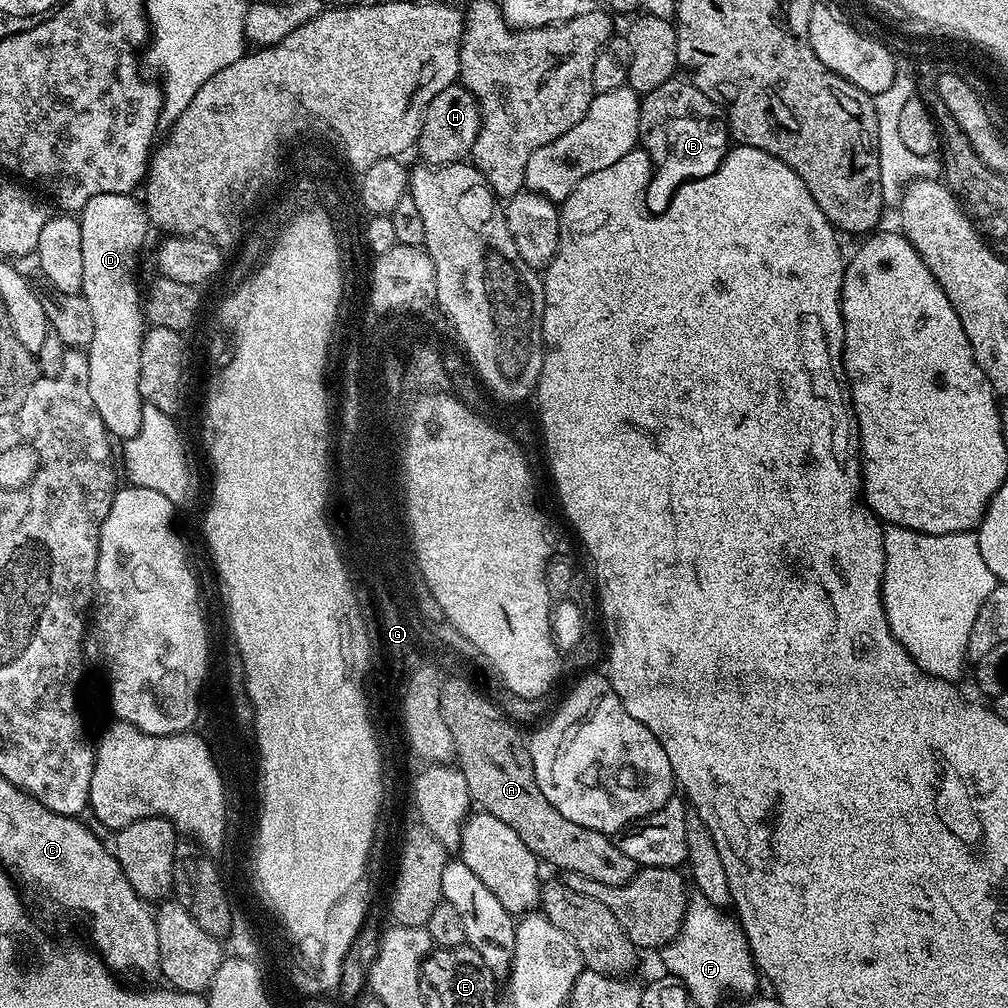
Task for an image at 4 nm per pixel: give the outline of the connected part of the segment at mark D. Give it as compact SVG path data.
M98 194L94 198L90 198L90 202L86 202L84 208L79 209L78 219L80 229L82 230L82 286L80 292L88 300L91 309L91 317L94 318L94 336L90 340L86 351L88 354L88 365L90 366L90 398L94 401L94 406L98 406L98 414L102 418L102 422L108 427L109 433L113 437L120 436L121 441L126 441L134 434L138 434L140 423L142 422L142 410L145 402L142 394L138 390L138 370L142 362L142 342L146 331L146 321L144 318L144 309L142 307L142 288L136 285L136 259L140 256L140 247L144 244L144 239L150 233L150 225L148 223L148 213L144 211L143 203L135 195L132 194Z

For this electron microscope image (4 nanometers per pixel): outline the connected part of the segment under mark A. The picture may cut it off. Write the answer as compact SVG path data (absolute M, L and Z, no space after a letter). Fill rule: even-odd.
M451 683L444 695L444 712L447 712L456 747L454 756L457 761L460 759L458 767L466 778L473 801L483 811L494 814L494 818L502 818L502 822L526 842L537 860L561 868L561 873L582 874L606 886L622 886L633 880L638 871L634 858L622 854L609 833L578 826L578 822L562 818L562 814L546 802L536 785L528 745L525 737L520 737L521 729L503 723L493 707L485 704L487 697L478 698L460 683Z

